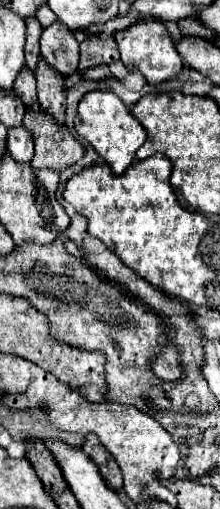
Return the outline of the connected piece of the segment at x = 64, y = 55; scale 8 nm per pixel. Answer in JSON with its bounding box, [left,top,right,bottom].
[41,21,79,75]

